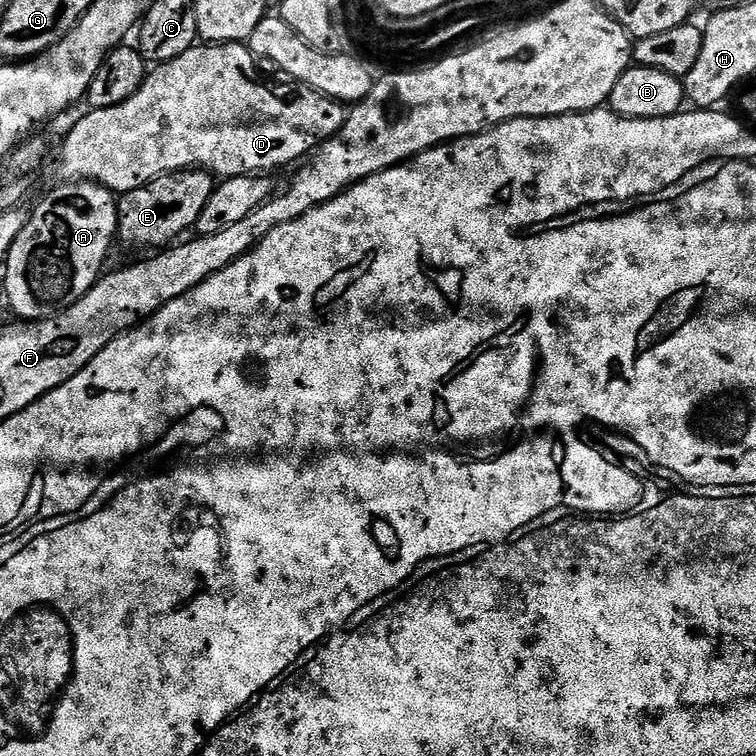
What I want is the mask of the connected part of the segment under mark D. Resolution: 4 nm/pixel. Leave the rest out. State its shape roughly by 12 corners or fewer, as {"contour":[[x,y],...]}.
{"contour":[[247,43],[157,64],[85,111],[64,177],[123,194],[185,168],[272,174],[343,103]]}

